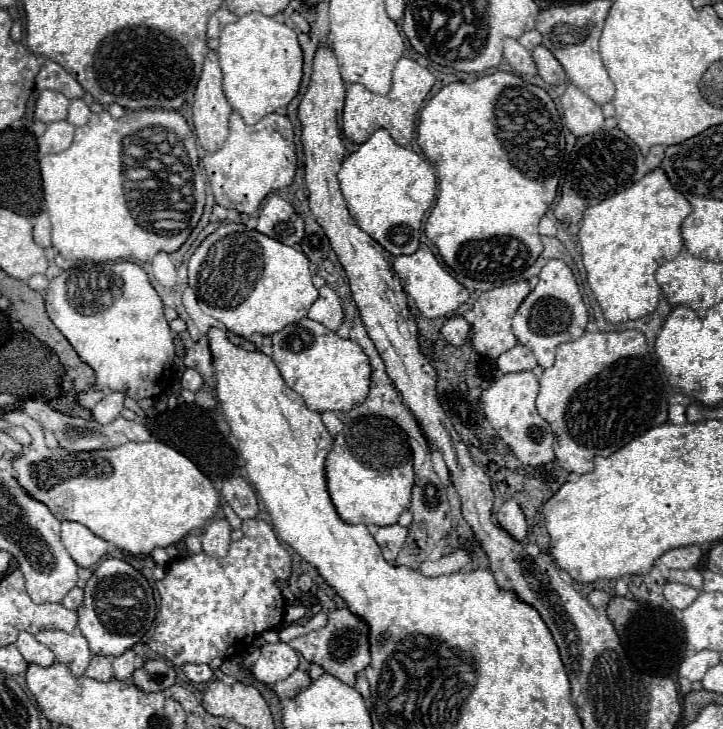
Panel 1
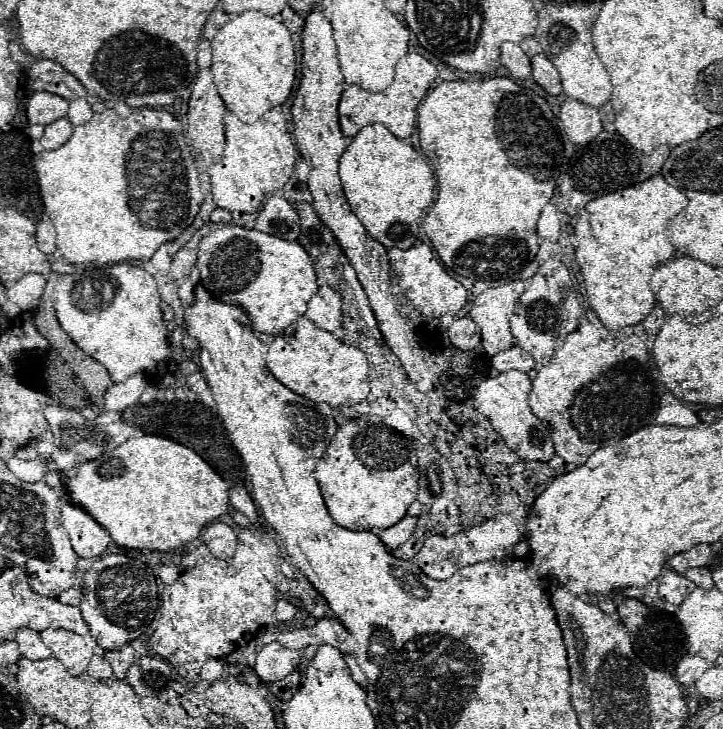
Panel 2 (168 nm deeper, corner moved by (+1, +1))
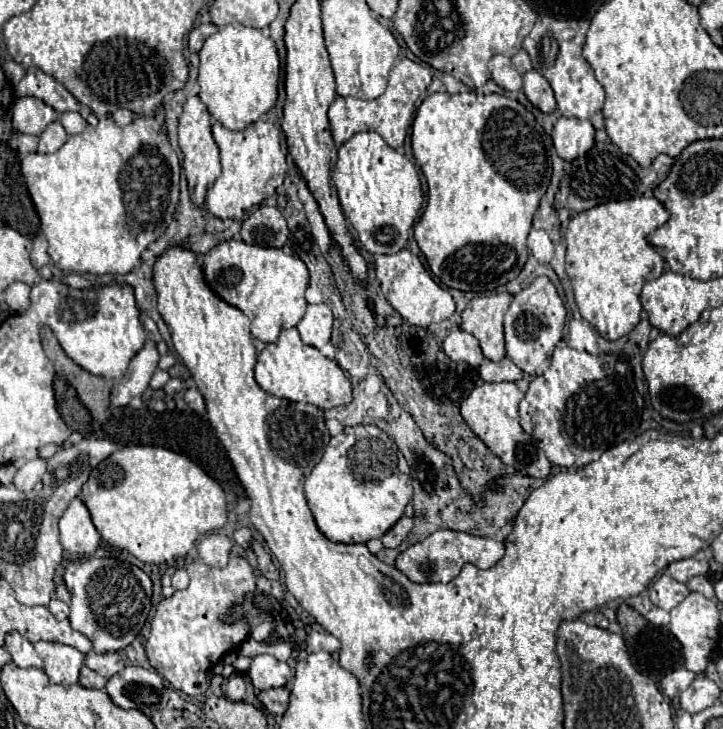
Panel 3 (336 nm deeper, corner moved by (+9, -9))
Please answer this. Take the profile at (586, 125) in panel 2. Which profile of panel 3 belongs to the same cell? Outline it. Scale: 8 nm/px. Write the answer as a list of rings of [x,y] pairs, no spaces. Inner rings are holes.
[[[560,117],[552,131],[552,141],[558,157],[572,161],[586,155],[595,144],[595,132],[592,123],[586,119]]]

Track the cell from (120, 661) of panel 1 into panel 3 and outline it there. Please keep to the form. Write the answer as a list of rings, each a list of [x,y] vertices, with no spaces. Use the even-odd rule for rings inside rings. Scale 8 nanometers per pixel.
[[[110,651],[110,653],[90,653],[86,655],[86,667],[90,667],[92,671],[100,673],[104,679],[110,679],[112,675],[116,675],[118,671],[124,669],[124,661],[118,653]]]

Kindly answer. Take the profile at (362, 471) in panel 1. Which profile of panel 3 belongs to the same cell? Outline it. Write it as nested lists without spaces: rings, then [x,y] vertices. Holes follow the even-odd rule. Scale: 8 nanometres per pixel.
[[[372,425],[344,427],[340,435],[330,439],[322,459],[310,471],[304,483],[306,501],[320,533],[336,543],[366,543],[368,539],[382,537],[404,515],[404,507],[412,499],[412,483],[408,471],[410,467],[404,455],[382,429]]]

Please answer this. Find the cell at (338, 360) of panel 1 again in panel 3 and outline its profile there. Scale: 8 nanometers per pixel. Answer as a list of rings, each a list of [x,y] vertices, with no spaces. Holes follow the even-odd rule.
[[[294,327],[284,329],[276,343],[268,343],[258,353],[254,373],[256,373],[256,383],[266,393],[284,397],[288,401],[304,401],[320,409],[332,409],[352,401],[352,383],[346,379],[338,363],[326,359],[318,349],[306,345]]]

